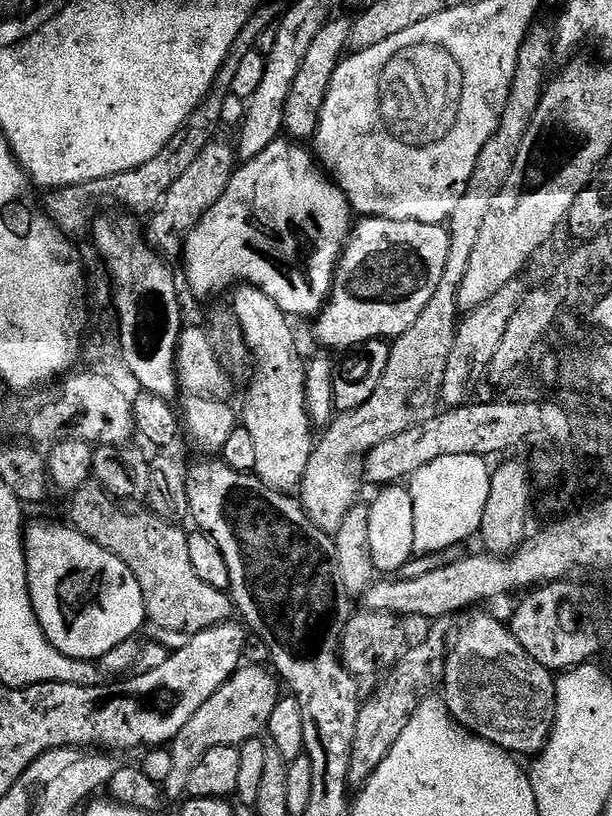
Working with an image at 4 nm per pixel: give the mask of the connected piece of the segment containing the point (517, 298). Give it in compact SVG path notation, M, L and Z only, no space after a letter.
M517 278L506 282L494 298L487 302L482 302L473 312L467 313L459 321L454 338L454 350L450 352L450 362L446 364L446 378L442 386L441 401L448 408L458 408L469 399L468 391L476 388L487 377L488 364L492 360L492 355L498 351L499 344L502 343L503 336L506 335L506 326L510 326L510 318L518 310L518 306L523 302L524 296L530 290L530 284L524 278Z

